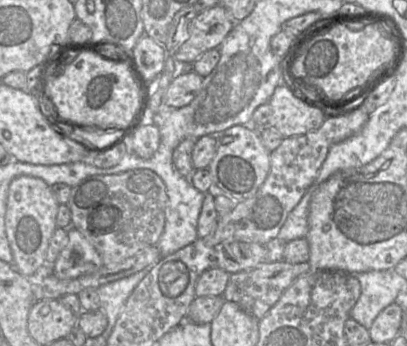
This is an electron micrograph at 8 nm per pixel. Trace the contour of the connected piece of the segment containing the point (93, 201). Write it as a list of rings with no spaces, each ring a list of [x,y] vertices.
[[[134,169],[109,175],[92,175],[71,188],[66,203],[71,211],[70,226],[76,228],[94,246],[104,265],[118,264],[147,246],[154,246],[164,231],[168,202],[166,186],[150,169]]]

